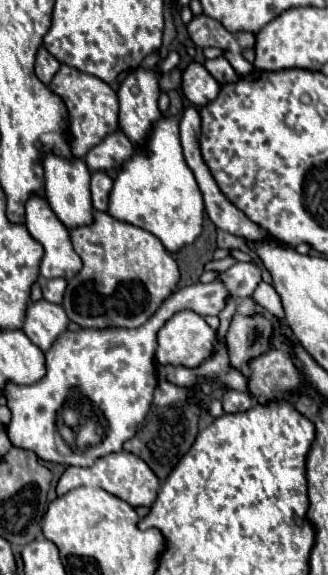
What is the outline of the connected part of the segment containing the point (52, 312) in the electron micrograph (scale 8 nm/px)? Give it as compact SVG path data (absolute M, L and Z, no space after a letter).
M40 300L36 304L28 304L26 322L22 330L38 348L46 352L60 334L68 332L68 322L70 320L62 306Z

